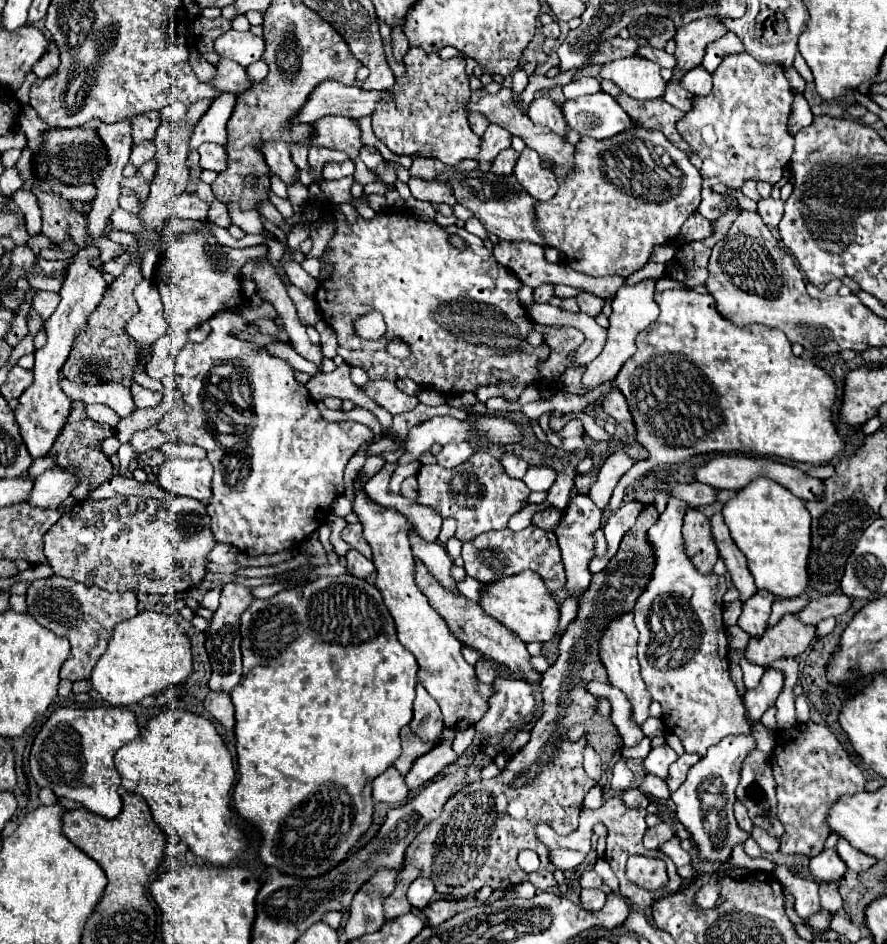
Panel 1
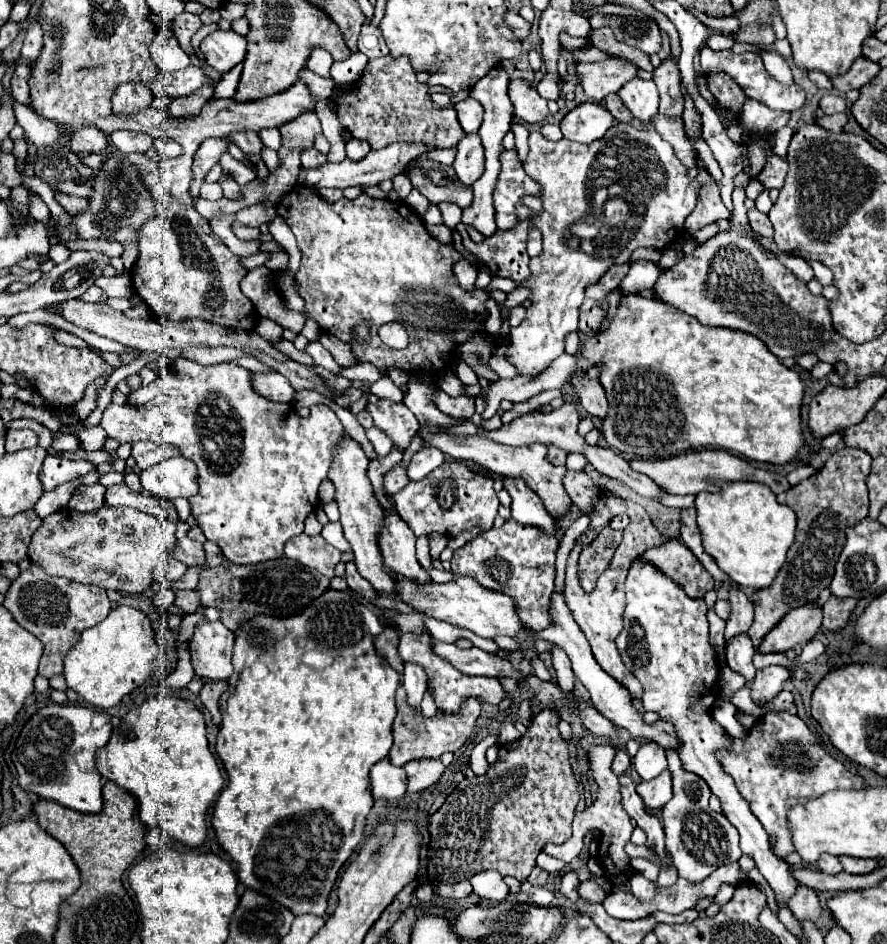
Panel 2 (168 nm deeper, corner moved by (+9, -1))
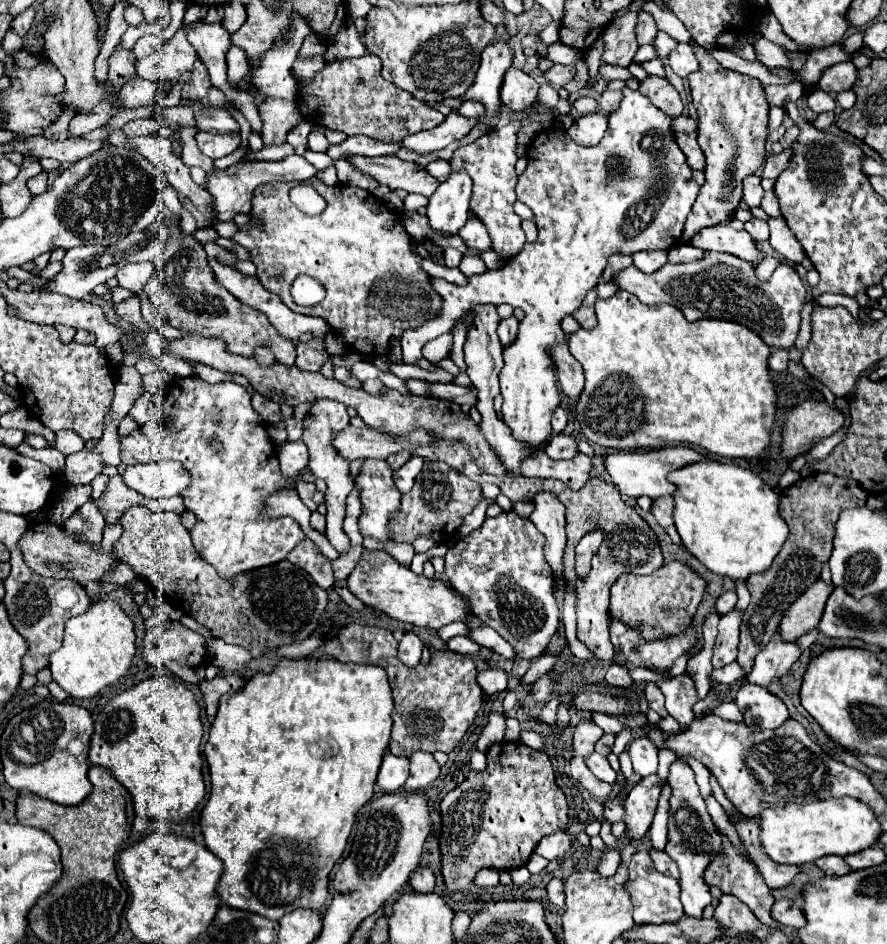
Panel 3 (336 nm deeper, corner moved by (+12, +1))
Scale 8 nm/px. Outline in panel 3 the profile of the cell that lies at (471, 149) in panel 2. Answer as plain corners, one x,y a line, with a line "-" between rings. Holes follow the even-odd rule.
450,173
450,177
440,183
428,203
428,225
440,235
458,235
468,221
472,179
464,173

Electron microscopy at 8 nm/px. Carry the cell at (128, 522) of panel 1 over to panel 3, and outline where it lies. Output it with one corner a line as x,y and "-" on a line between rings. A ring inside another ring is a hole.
50,521
32,523
26,529
26,533
20,537
18,549
24,555
24,563
30,569
34,569
38,575
52,577
52,579
64,579
66,577
66,579
72,579
80,585
86,585
90,581
100,581
106,571
110,571
116,563
120,563
114,549
110,553
102,553
100,547
90,547
86,543
80,543
72,535
68,537
68,533
62,527
58,527

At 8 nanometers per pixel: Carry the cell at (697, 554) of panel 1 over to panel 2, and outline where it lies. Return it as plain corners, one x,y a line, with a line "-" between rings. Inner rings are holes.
665,539
659,547
647,549
643,553
643,559
647,559
653,565
657,565
665,575
669,575
677,583
681,583
689,597
703,597
713,587
711,573
707,569
703,569
703,565
699,563
699,559
695,559
695,555
693,555
693,551
689,547
683,547
681,539

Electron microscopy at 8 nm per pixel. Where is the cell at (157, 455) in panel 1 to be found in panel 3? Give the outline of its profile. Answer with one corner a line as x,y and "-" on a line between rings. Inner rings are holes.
26,443
20,444
16,450
24,456
31,457
38,460
52,469
57,475
63,473
57,473
63,471
65,468
65,456
60,453
56,448
45,447
41,449
34,449

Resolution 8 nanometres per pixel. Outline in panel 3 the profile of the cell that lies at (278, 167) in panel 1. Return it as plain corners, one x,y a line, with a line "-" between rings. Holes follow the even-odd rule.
180,99
182,107
196,107
196,129
210,133
238,133
238,123
224,109
206,109
196,99

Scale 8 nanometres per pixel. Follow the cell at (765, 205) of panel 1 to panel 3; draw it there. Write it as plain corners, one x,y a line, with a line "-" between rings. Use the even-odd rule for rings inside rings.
752,219
752,221
744,223
744,229
752,235
752,239
754,239
754,241
758,241
758,243
768,241
768,223
766,223
766,221

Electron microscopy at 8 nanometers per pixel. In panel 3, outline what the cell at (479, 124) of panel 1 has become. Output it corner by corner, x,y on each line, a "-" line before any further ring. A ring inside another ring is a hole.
462,99
458,113
460,113
460,115
464,115
464,117
480,119
480,117
484,115
484,105
480,105
478,101
472,101
472,99

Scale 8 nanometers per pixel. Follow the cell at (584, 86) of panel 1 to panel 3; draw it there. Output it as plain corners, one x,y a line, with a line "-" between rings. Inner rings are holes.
526,123
504,125
492,131
490,135
476,139
474,143
466,147
458,147
450,159
452,171
464,169
472,177
474,187
472,187
472,199
470,199
470,213
486,225
488,235
492,237
492,249
502,257
518,255
526,243
524,231
520,227
520,217
514,213
514,201
516,201
514,187
518,181
518,175
514,171
514,163
518,159
516,157
516,133
522,125

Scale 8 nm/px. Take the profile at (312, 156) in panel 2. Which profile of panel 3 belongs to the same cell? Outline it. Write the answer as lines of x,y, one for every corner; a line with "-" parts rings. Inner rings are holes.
300,121
300,125
296,125
296,127
288,133
286,141
296,149
298,155
304,155
306,145
308,145
308,135
310,135
310,131
312,131
312,125
310,125
308,121

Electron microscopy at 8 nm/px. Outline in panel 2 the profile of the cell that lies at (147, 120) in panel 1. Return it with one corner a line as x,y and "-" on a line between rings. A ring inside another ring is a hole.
123,83
117,87
113,101
113,113
117,115
133,115
145,111
151,105
153,95
143,83

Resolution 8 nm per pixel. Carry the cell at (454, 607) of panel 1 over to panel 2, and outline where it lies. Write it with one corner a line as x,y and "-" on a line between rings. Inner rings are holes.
397,513
385,517
385,527
379,533
379,547
387,571
403,575
413,583
431,583
429,573
419,565
415,557
415,533
399,519

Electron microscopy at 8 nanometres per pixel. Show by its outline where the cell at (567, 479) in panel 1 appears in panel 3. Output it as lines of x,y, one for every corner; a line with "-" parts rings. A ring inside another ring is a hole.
552,435
550,441
548,441
548,449
546,449
546,455
553,460
566,460
576,457
580,451
578,451
578,445
576,445
576,439
570,437
570,435

